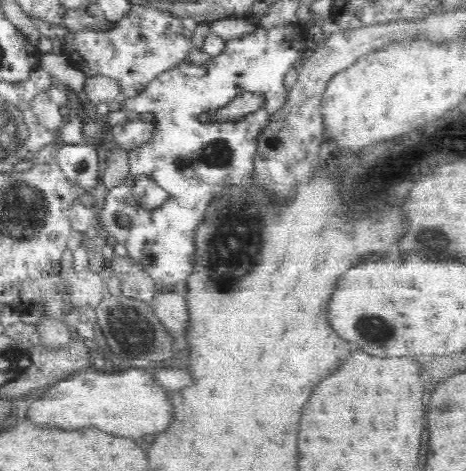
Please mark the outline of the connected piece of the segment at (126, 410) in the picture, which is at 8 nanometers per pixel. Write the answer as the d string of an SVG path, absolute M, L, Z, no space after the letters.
M85 365L78 372L45 388L44 394L28 407L25 419L27 423L49 429L77 431L97 427L121 437L141 437L147 433L157 433L169 425L171 402L166 393L151 378L151 371L131 367L107 373L107 369L95 371L92 365Z

